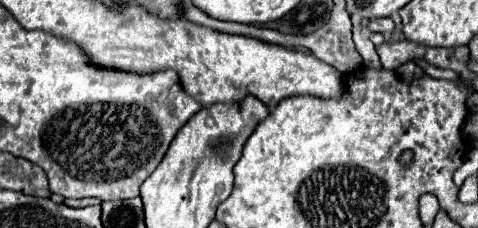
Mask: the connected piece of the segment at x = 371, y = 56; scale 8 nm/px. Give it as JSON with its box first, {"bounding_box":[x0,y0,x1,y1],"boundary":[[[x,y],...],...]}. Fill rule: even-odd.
{"bounding_box":[353,24,383,70],"boundary":[[[359,24],[353,26],[353,40],[355,40],[355,46],[357,46],[359,54],[363,56],[363,62],[365,62],[369,68],[375,68],[375,70],[379,68],[379,70],[383,70],[383,64],[381,64],[381,60],[379,60],[379,56],[377,56],[375,44],[365,36],[365,32],[361,30]]]}

